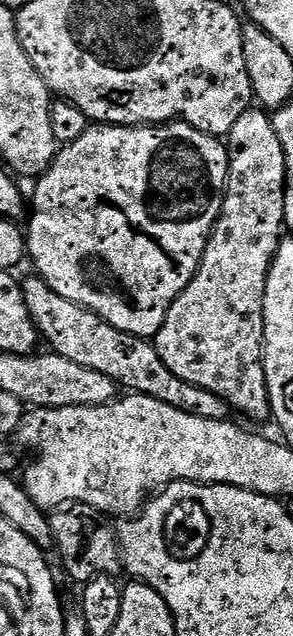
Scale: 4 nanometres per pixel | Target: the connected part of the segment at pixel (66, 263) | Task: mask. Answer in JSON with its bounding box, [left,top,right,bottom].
[27,121,229,340]

